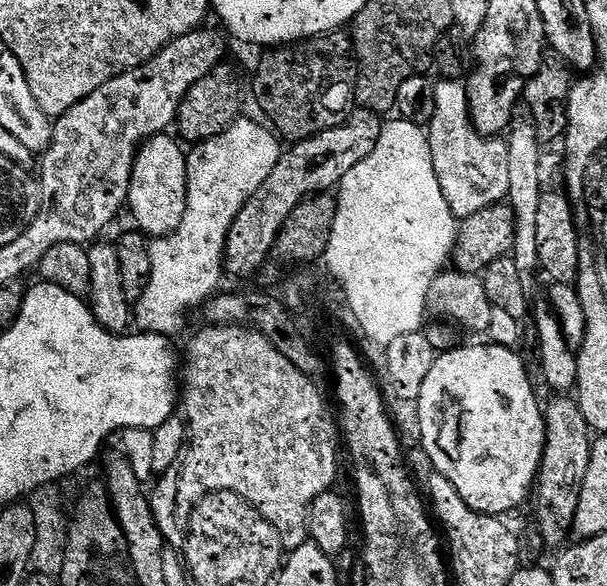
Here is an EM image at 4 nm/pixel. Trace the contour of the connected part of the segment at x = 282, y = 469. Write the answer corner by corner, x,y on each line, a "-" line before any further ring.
208,325
195,339
187,346
187,371
181,374
181,406
187,409
185,413
186,433
189,435
189,445
181,458
183,471
178,471
178,479
185,480
185,488
189,498
188,505
196,506
202,498
208,494
216,494
218,490
228,490
237,496
241,496
259,513
281,536
284,551
290,552
302,546
309,538
309,515
311,505
319,497
332,489
335,477
339,474
339,446
341,448
341,431
336,419
331,419
319,390
306,378
304,371
294,367
286,359
286,356
279,354
277,348
271,343
270,337
260,334
254,328
236,325

